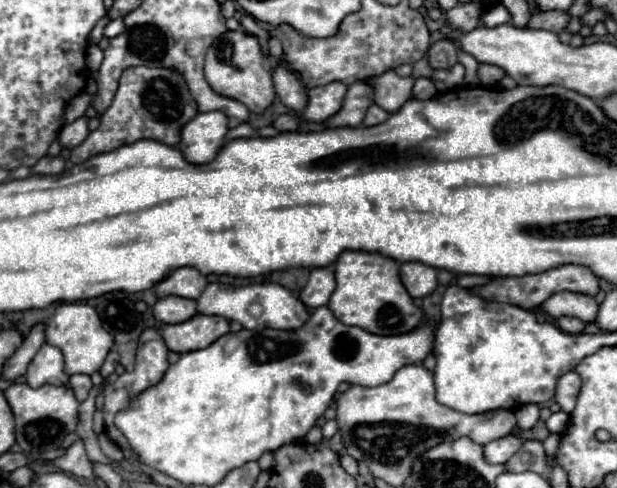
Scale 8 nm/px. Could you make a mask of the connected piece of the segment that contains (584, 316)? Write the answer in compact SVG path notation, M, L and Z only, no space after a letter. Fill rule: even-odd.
M559 292L553 294L543 306L541 306L551 318L561 316L573 316L583 322L595 322L595 314L599 312L599 304L593 296L577 294L577 292Z

